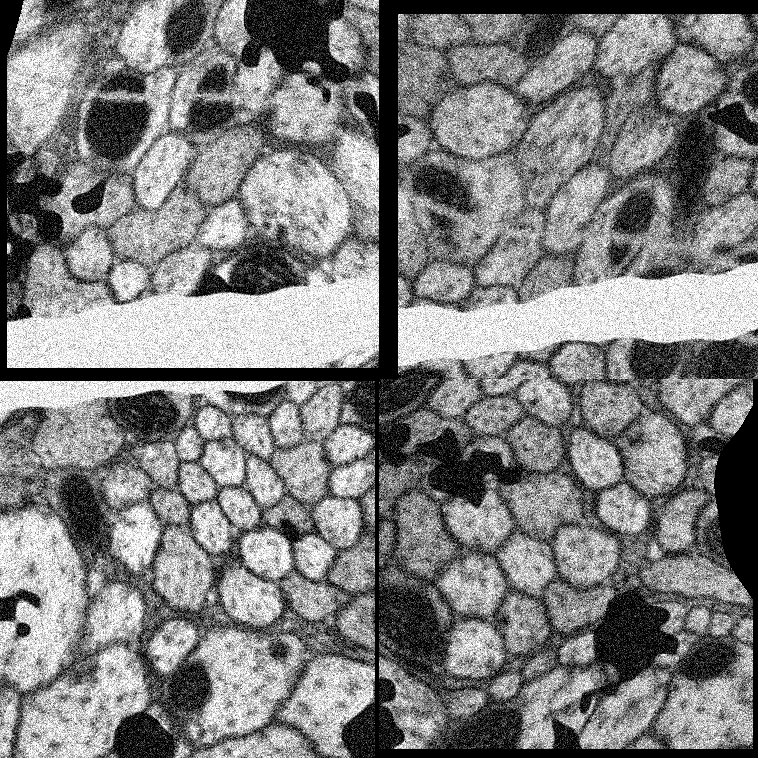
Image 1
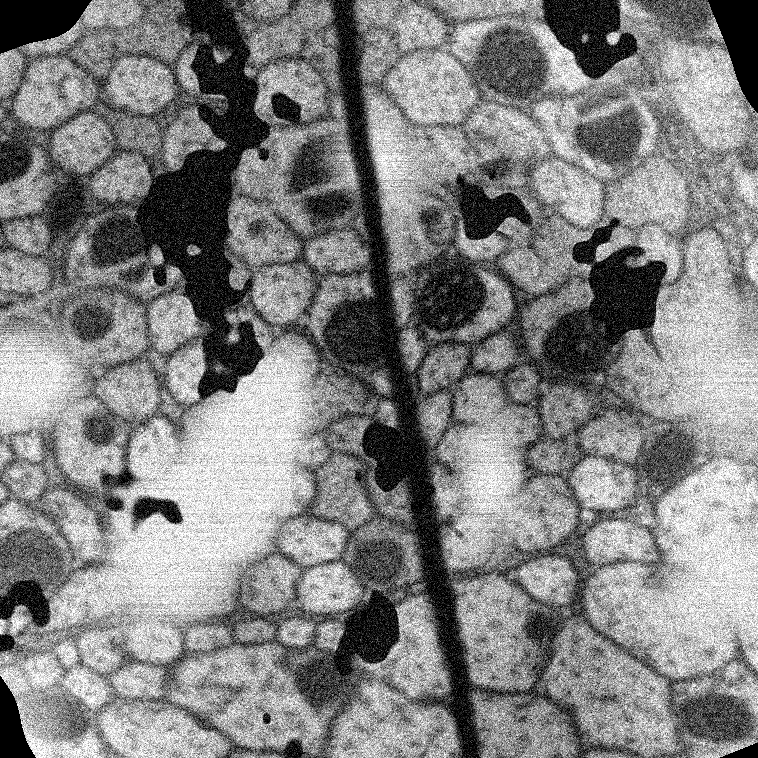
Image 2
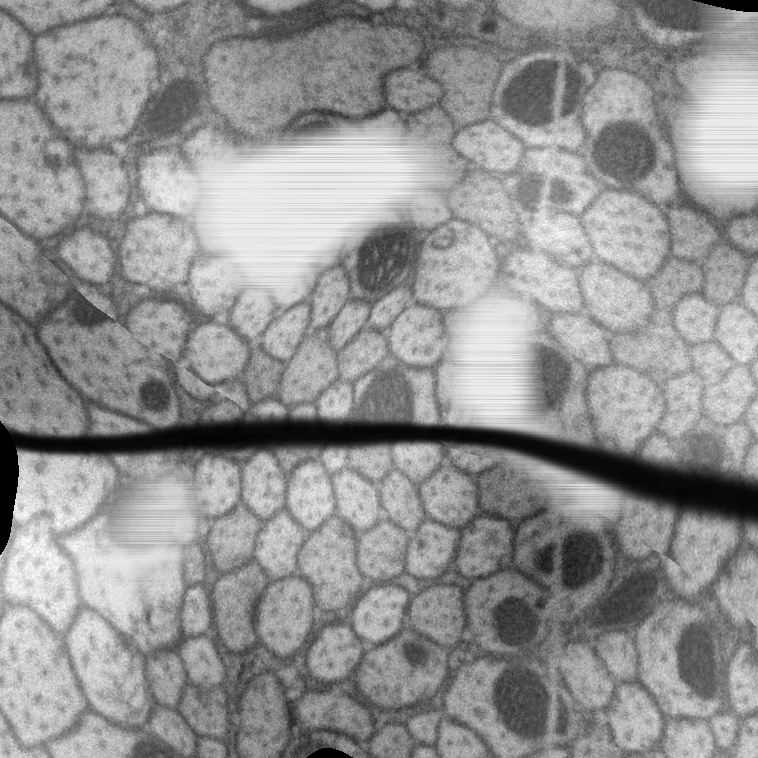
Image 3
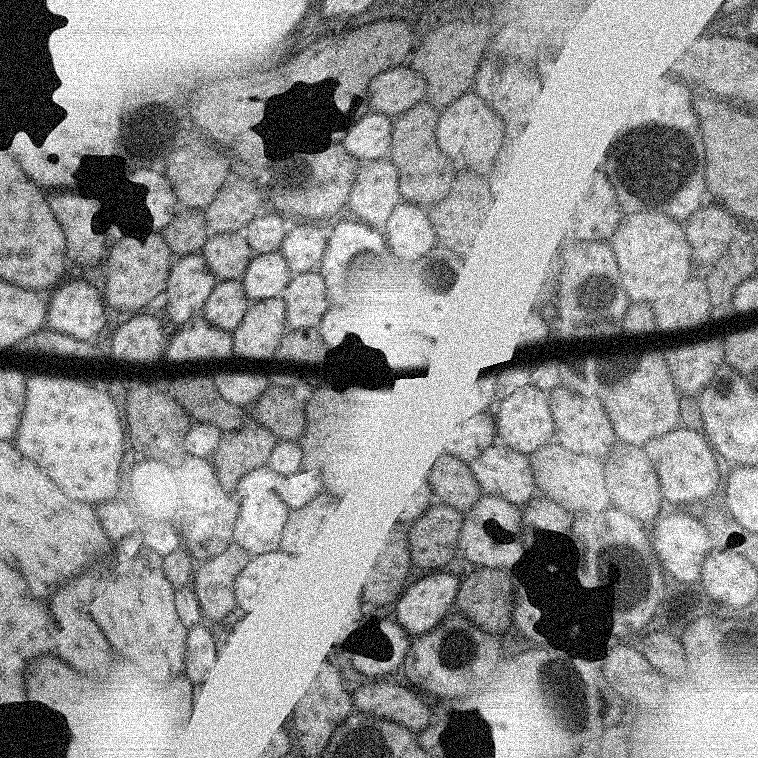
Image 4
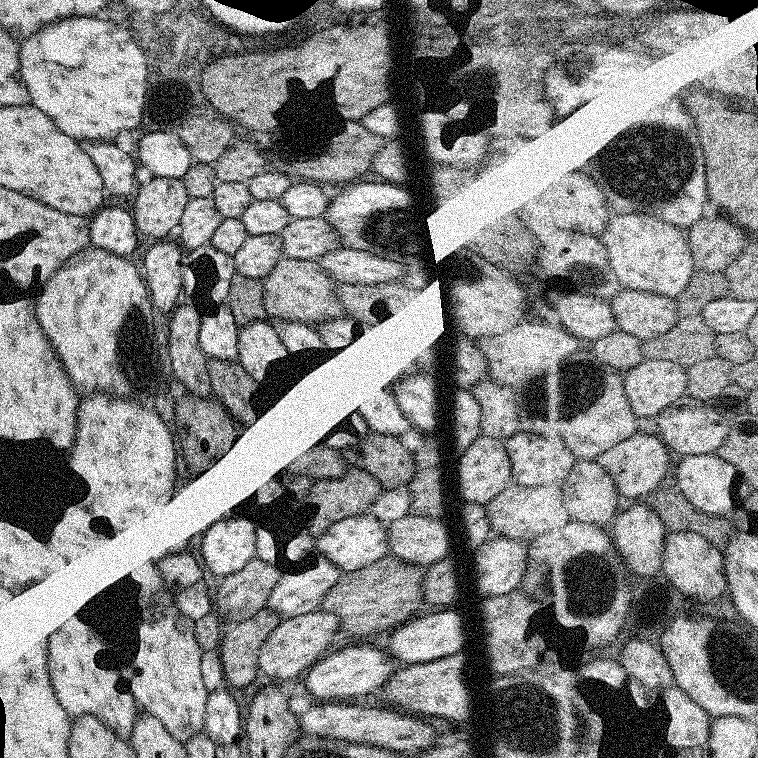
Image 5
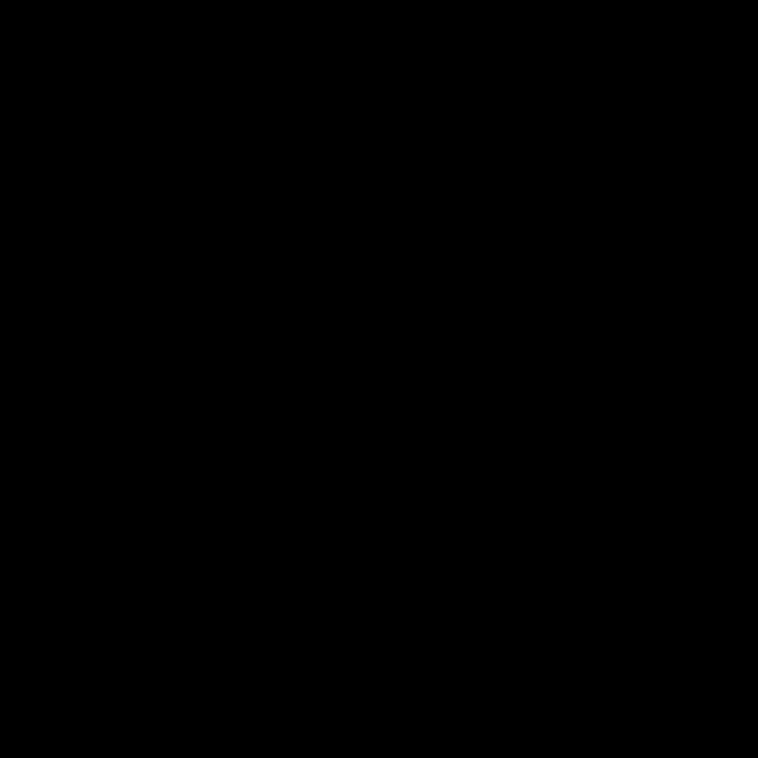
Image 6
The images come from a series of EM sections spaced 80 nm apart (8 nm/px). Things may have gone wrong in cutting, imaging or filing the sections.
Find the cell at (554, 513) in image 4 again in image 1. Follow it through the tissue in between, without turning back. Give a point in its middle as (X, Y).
(577, 370)

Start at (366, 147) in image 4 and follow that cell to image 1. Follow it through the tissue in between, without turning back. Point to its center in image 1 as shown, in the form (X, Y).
(129, 279)

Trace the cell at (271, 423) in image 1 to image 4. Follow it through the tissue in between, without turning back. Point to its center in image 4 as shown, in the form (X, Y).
(339, 327)

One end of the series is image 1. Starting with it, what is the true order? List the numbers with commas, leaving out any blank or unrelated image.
1, 3, 2, 5, 4

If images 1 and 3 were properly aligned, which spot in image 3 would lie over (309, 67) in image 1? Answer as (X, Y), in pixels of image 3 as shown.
(580, 282)

